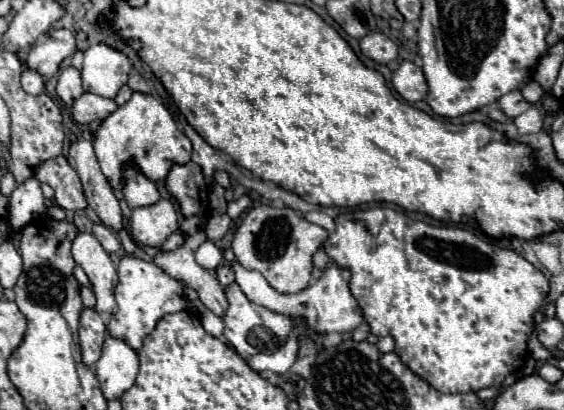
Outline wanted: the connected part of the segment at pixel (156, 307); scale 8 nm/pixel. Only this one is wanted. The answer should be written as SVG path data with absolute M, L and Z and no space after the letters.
M123 256L119 262L119 282L115 288L115 300L117 300L117 312L111 316L107 324L107 332L113 338L119 338L127 342L133 350L139 350L143 346L145 336L149 336L155 328L155 324L171 312L181 312L187 308L187 298L183 294L181 284L167 276L163 268L159 268L153 262L145 262L141 258Z

